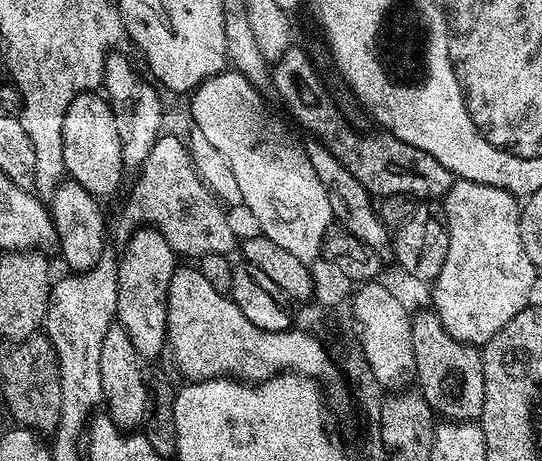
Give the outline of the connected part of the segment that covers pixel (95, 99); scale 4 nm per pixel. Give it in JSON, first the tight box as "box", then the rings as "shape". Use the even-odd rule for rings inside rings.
{"box":[63,92,125,198],"shape":[[[81,92],[69,103],[63,120],[63,160],[66,173],[96,198],[109,196],[121,184],[125,167],[122,143],[112,105],[97,92]]]}

